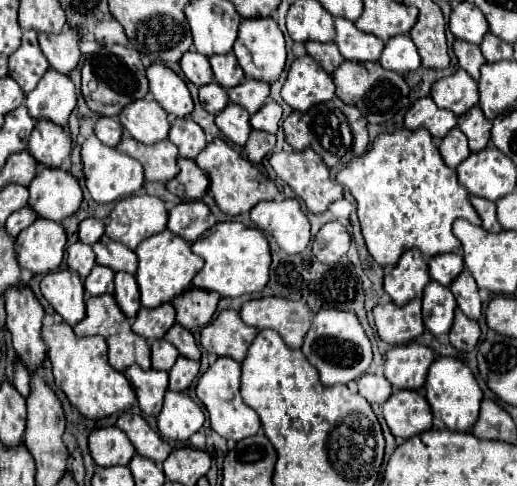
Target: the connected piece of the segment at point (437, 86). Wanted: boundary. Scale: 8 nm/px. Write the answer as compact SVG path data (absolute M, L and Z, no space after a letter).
M457 70L457 74L441 78L433 84L431 98L439 108L447 108L455 116L461 116L479 100L477 82L467 72Z

